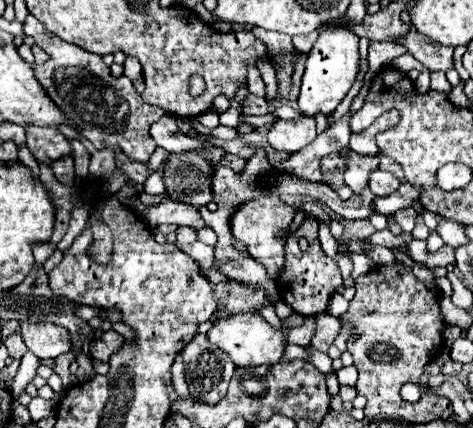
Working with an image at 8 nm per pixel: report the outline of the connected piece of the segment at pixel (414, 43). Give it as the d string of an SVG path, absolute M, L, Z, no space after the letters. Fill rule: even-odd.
M408 28L408 34L394 40L396 44L404 46L408 54L412 54L420 64L424 64L430 72L436 72L436 70L442 70L442 72L448 72L450 68L454 68L454 62L452 62L452 50L450 46L442 46L434 40L430 40L428 36L420 36L416 32L416 28Z

